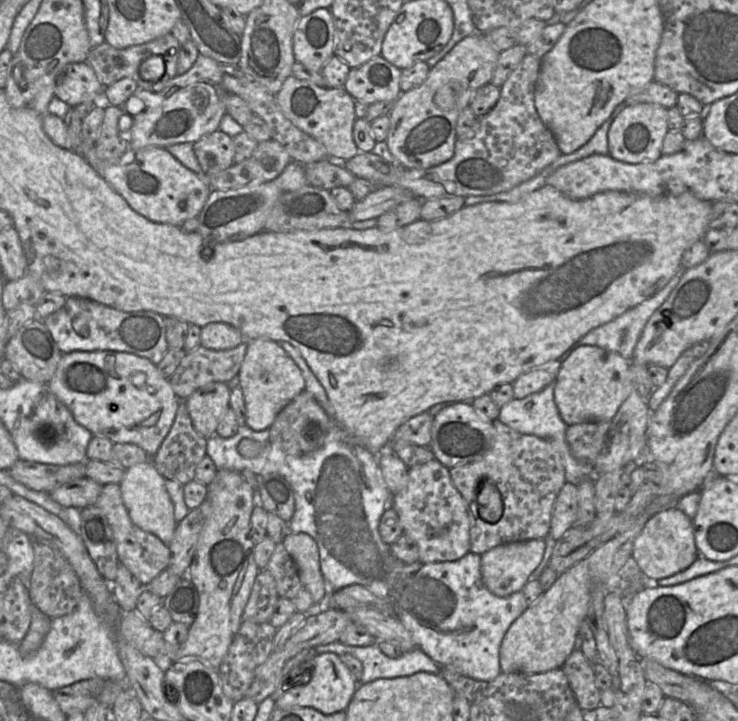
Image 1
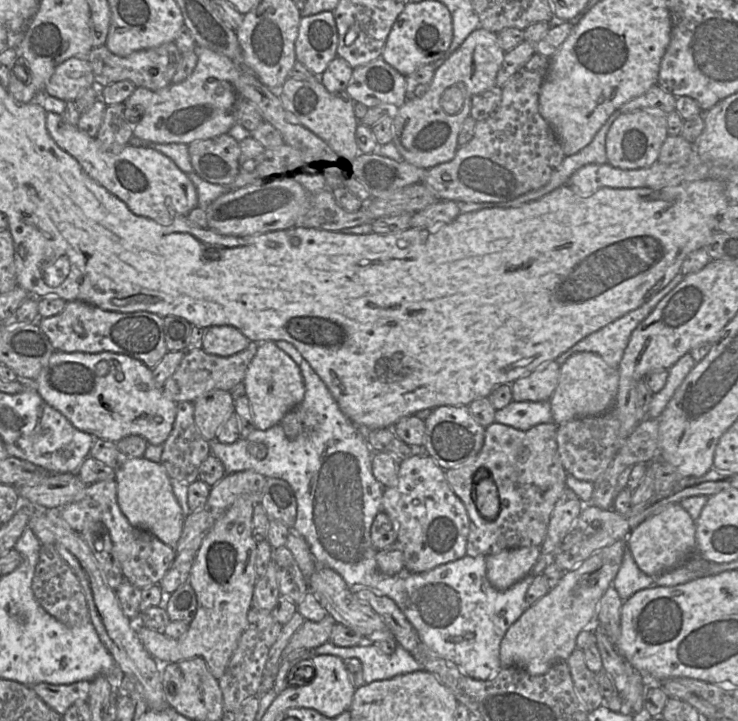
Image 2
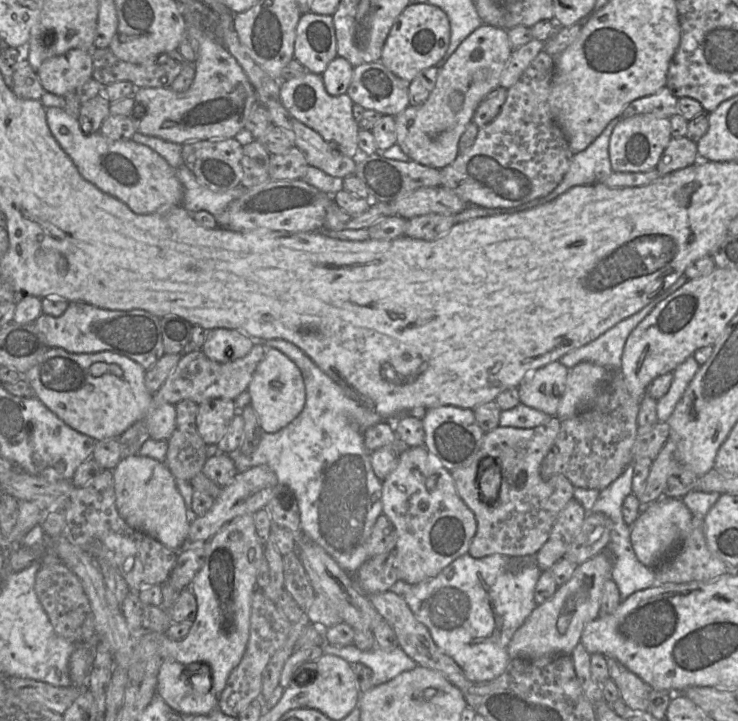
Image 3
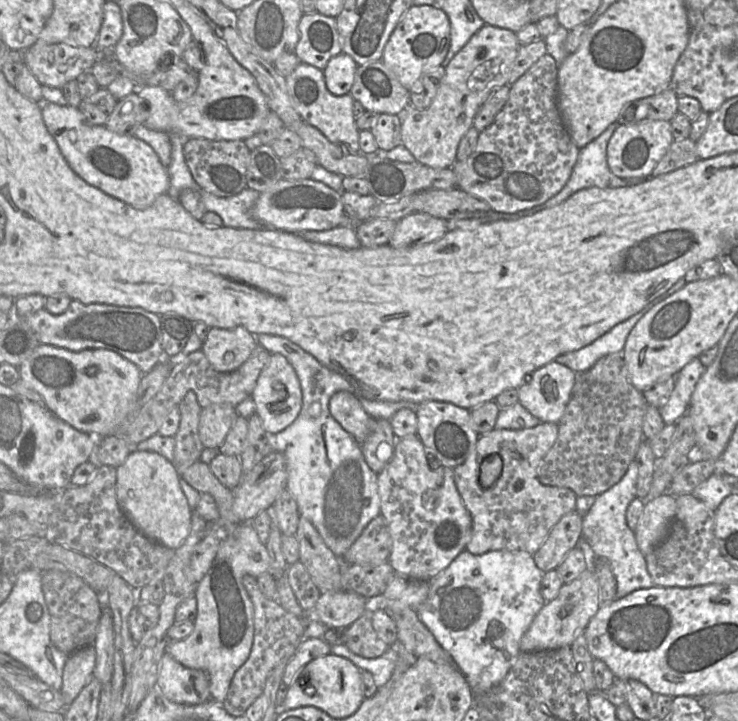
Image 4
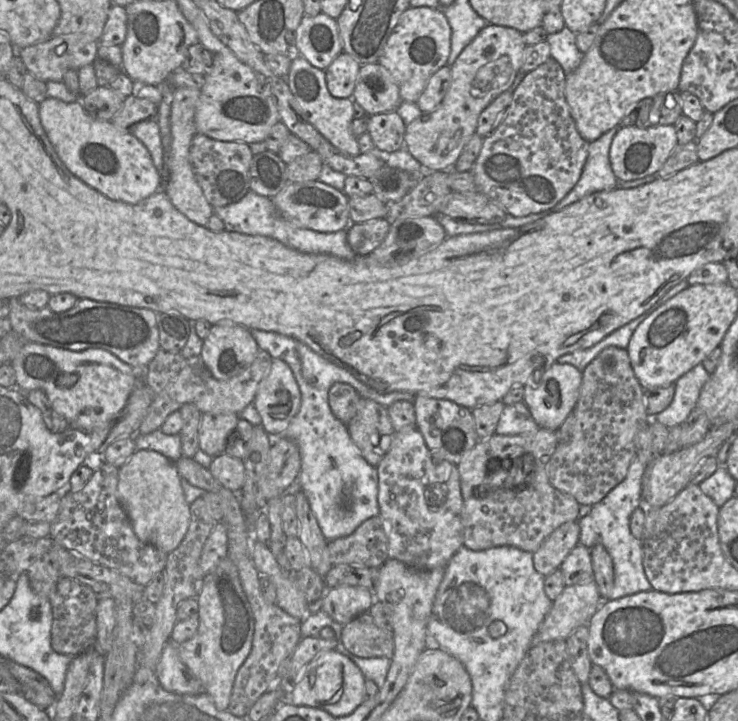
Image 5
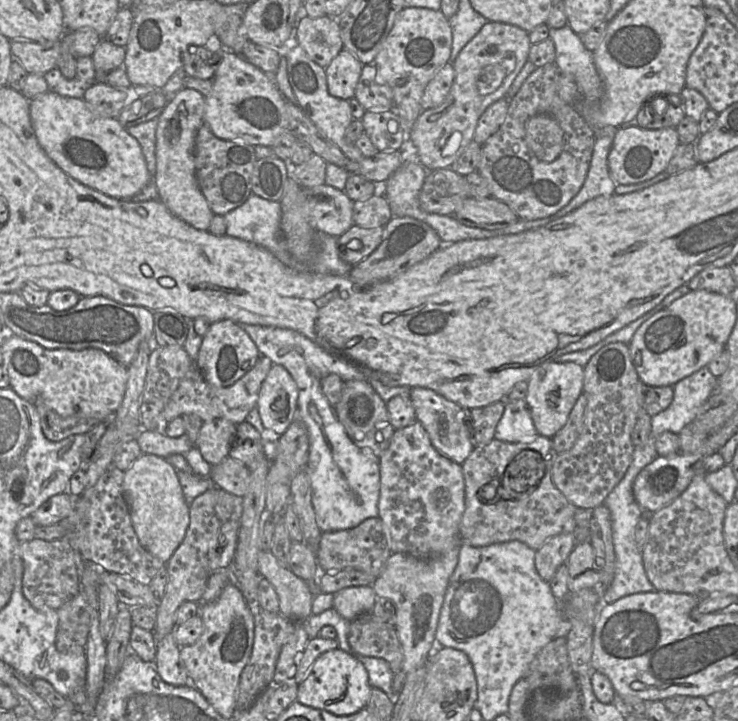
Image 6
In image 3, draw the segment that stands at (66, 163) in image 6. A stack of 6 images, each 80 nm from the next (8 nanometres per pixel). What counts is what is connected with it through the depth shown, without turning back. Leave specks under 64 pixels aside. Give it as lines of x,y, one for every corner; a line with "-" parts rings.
46,108
47,125
63,151
71,158
82,177
103,192
125,203
136,214
150,214
162,206
182,205
183,186
176,175
176,169
150,147
132,139
114,141
100,132
85,134
77,118
70,116
63,108

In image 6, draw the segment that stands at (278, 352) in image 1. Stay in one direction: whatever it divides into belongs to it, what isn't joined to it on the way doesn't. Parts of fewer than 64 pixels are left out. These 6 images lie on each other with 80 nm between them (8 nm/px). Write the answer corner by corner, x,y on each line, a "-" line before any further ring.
273,364
262,383
257,408
269,435
281,436
297,417
298,386
288,372

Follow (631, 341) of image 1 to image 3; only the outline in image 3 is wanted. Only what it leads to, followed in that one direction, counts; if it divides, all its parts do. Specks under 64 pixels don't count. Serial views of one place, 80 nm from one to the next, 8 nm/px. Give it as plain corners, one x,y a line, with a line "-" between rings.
682,275
672,286
642,310
620,321
588,344
563,355
558,361
568,369
581,362
591,362
613,372
619,370
624,347
630,333
649,315
656,305
682,287
687,281
687,277

